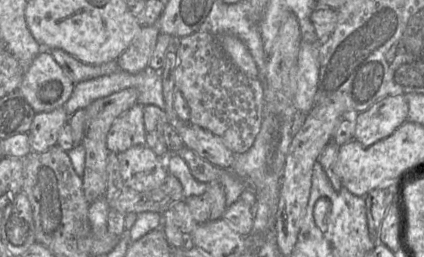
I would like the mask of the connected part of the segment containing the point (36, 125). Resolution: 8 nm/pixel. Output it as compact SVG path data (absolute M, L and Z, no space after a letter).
M63 107L36 113L27 133L31 150L44 152L56 146L59 131L67 124L68 117Z

